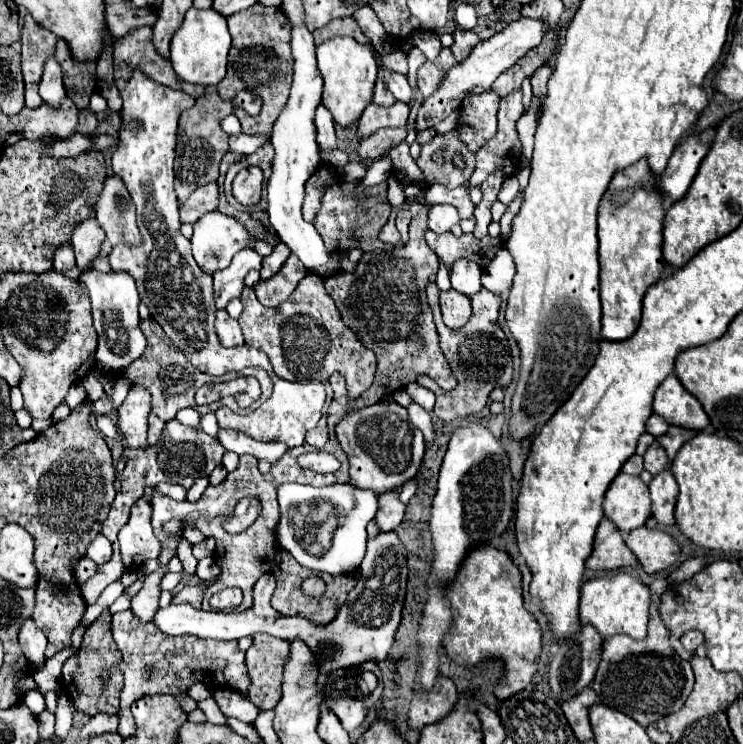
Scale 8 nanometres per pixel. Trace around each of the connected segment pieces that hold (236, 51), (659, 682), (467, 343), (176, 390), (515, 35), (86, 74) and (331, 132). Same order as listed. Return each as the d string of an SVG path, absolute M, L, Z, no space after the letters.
M255 4L227 18L233 44L229 50L227 76L217 84L217 90L223 100L231 100L241 90L249 90L261 96L263 110L259 116L249 116L245 124L247 128L271 128L275 116L281 114L281 108L289 96L293 76L293 58L289 46L291 22L279 10L281 8L265 8L261 4Z
M655 580L649 586L651 608L649 608L649 634L645 640L633 640L629 636L613 636L603 640L601 662L591 682L601 704L625 712L641 726L649 726L659 718L677 712L683 708L691 688L693 688L693 670L687 660L679 658L669 642L669 630L663 624L659 614L661 592L665 592L667 580Z
M427 284L425 292L427 292L427 300L429 300L433 320L435 320L435 326L437 326L437 334L439 334L439 348L441 348L443 356L447 358L447 362L451 364L453 372L455 372L457 386L455 386L455 390L445 392L433 380L429 380L427 376L421 376L417 382L421 386L429 388L437 396L435 414L443 422L453 422L457 418L465 418L465 416L481 412L481 408L489 400L491 390L493 388L503 388L505 390L511 382L513 360L511 360L509 340L507 340L507 334L503 332L503 328L497 322L499 308L501 308L501 296L489 292L487 288L481 288L473 296L473 316L471 316L471 320L463 328L451 330L441 320L441 310L439 310L439 300L437 300L437 292L439 292L437 284Z
M141 320L141 330L147 338L147 348L143 352L141 358L137 358L125 372L123 376L129 378L133 384L143 384L151 396L153 396L153 412L161 418L161 420L173 420L175 414L183 408L194 408L200 415L216 411L223 406L224 401L214 402L210 405L198 406L193 400L195 392L207 384L207 374L197 372L197 368L193 368L193 364L189 364L189 360L185 360L185 356L169 342L169 338L165 336L163 328L153 320Z
M519 18L517 22L509 24L503 32L497 32L495 36L481 40L463 62L459 62L447 70L445 78L439 84L439 90L433 92L429 98L425 98L425 102L419 108L417 120L415 120L415 130L421 132L421 130L431 128L431 126L439 124L441 120L445 120L453 110L457 110L461 106L461 98L465 98L467 94L487 92L499 74L503 74L507 68L511 68L521 56L525 56L531 48L535 48L541 42L545 30L547 30L545 22L541 22L541 20Z
M65 40L57 42L55 54L57 54L55 56L57 62L61 64L63 84L67 88L69 98L77 104L77 108L85 108L89 104L91 92L95 90L95 80L93 80L95 64L93 62L89 62L89 64L75 62L71 58L71 52L69 52L69 46L65 44Z
M325 106L317 108L315 114L315 128L317 128L317 144L321 148L335 148L335 122L331 112Z

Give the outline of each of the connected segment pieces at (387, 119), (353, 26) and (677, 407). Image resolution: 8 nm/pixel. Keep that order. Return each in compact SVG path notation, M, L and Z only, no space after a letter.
M395 102L389 108L371 104L359 120L359 134L365 138L379 128L399 128L399 126L407 124L407 118L409 118L409 106L407 104Z
M343 18L343 20L333 20L329 24L325 24L323 28L315 30L313 33L314 43L316 46L329 40L329 38L335 38L335 36L351 36L351 38L357 38L357 42L361 44L371 44L369 38L361 32L359 24L353 20L353 18Z
M671 374L655 392L653 412L663 416L667 424L681 426L689 430L703 430L709 424L701 404L689 392L685 392L683 384Z

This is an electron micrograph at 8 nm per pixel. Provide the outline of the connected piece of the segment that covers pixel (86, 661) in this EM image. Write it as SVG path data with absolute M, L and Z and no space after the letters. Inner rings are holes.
M105 610L101 612L101 616L85 630L83 636L83 644L79 654L67 658L67 662L63 664L63 692L69 694L69 698L73 700L75 708L95 716L95 714L117 714L119 712L119 697L123 688L123 676L117 668L121 662L121 654L117 650L117 644L111 636L111 614ZM101 668L109 668L111 670L111 678L107 684L101 684Z

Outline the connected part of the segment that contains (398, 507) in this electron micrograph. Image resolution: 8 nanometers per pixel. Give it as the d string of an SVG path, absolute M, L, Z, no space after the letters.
M389 490L379 496L379 510L375 522L379 524L381 532L395 530L403 520L403 502L399 500L399 490Z

